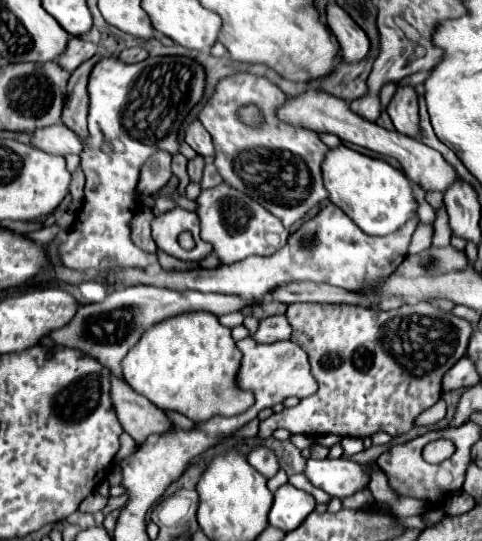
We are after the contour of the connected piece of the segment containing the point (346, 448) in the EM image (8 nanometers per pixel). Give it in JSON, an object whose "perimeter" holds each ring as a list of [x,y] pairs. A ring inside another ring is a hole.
{"perimeter":[[[345,437],[341,440],[343,455],[351,457],[352,455],[364,450],[363,441],[360,438]]]}

